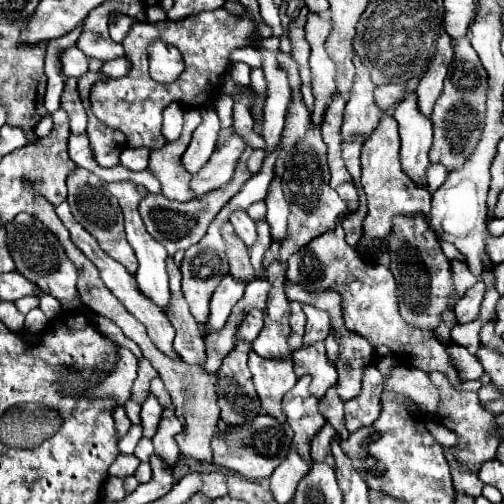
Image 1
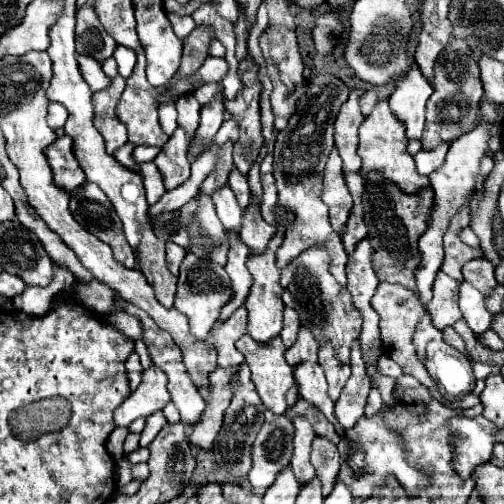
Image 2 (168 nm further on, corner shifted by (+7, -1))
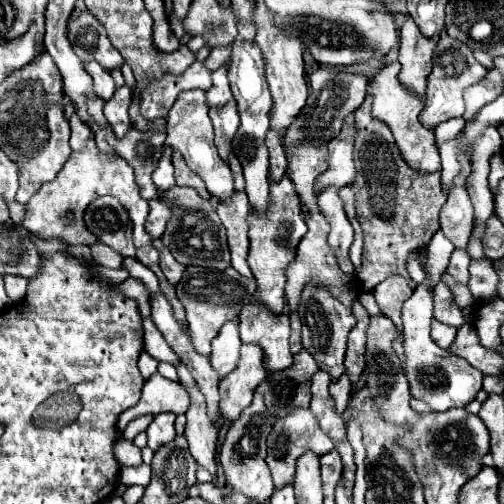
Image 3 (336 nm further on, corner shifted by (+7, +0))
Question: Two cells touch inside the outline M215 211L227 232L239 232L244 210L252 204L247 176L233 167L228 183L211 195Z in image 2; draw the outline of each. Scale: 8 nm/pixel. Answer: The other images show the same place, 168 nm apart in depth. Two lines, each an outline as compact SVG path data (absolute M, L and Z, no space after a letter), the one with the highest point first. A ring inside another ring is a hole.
M236 166L233 167L229 174L227 185L229 185L233 193L235 193L241 209L245 210L252 204L247 176L242 175Z
M226 184L223 188L214 192L211 198L225 230L227 232L239 232L244 210L240 208L235 193L233 193L229 185Z

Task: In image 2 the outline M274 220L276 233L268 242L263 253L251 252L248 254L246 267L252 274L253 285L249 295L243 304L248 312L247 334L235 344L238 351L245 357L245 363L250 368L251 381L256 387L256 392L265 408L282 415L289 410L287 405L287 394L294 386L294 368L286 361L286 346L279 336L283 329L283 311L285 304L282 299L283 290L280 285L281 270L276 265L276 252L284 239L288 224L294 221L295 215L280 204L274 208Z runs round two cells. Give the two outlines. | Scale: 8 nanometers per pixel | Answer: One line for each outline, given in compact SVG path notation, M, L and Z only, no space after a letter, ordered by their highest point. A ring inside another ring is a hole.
M277 204L277 207L274 208L273 215L276 233L271 237L271 241L268 242L263 253L251 252L251 254L248 254L246 261L246 267L253 277L252 288L249 290L249 295L243 304L248 312L247 335L258 341L259 344L267 344L267 342L273 340L273 337L279 336L283 329L285 304L282 299L283 290L280 285L281 270L278 269L275 261L276 252L284 239L287 226L291 221L294 221L295 215L287 207L280 204Z
M245 334L235 344L238 351L245 357L245 363L250 368L251 381L256 387L256 392L264 404L265 408L274 412L276 415L282 415L289 410L287 405L287 394L294 386L294 368L286 361L286 346L280 336L273 337L273 340L267 344L259 344L258 341L253 340L252 337Z

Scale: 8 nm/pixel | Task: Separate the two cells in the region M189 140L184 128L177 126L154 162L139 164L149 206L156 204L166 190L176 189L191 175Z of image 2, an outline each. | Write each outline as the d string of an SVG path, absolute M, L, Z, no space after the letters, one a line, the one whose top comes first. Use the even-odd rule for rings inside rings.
M177 126L169 136L168 142L161 148L154 159L160 170L166 190L176 189L185 183L191 175L191 157L189 157L189 140L184 128Z
M154 162L141 163L139 167L138 174L143 179L147 202L149 206L154 205L166 193L163 177Z

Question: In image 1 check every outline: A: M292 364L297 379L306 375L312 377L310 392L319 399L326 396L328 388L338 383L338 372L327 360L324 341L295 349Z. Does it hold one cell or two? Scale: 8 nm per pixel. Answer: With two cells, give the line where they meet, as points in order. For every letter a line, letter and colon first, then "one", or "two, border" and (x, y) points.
A: one

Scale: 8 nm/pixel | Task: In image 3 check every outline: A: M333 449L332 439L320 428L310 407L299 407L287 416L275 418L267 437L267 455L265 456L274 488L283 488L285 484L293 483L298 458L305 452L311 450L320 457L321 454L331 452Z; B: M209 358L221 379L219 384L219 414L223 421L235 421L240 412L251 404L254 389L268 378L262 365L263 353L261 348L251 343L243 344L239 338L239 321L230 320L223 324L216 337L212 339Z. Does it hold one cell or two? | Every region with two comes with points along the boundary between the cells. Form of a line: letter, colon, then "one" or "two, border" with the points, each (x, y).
A: one
B: two, border (243, 344), (239, 349), (239, 358), (235, 367), (221, 379)

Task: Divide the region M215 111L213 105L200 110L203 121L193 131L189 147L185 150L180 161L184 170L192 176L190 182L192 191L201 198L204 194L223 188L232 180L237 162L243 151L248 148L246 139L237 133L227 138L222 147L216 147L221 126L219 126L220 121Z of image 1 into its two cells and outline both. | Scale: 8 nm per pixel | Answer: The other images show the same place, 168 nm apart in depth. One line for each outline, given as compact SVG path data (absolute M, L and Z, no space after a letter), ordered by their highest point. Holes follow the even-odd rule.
M213 105L200 110L203 121L193 131L189 147L181 157L180 162L184 170L192 177L199 173L215 152L218 133L221 129L215 111Z
M237 133L227 138L222 147L216 147L207 164L192 177L190 186L202 198L213 190L223 188L232 180L236 164L248 148L247 141Z

